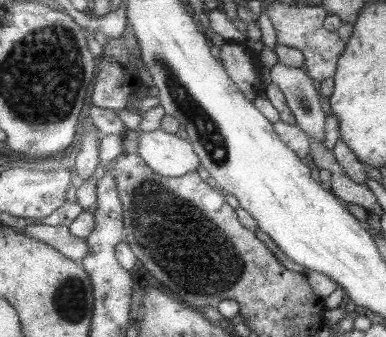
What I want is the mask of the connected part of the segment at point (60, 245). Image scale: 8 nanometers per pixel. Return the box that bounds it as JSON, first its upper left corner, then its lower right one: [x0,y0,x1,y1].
[20,224,88,262]

